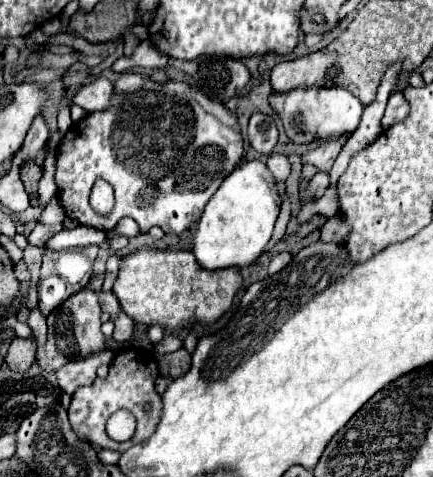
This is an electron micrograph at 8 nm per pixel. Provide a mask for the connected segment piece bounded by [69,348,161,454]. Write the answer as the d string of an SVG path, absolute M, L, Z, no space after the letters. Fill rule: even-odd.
M127 348L127 350L119 352L111 362L107 378L95 378L93 384L77 388L77 392L71 396L69 422L71 422L73 430L77 432L77 436L81 436L81 440L85 440L89 444L95 444L95 446L107 448L107 450L115 450L115 452L121 452L121 454L127 448L131 448L133 444L139 444L141 440L149 438L155 432L157 420L161 416L161 396L155 390L157 374L159 374L157 372L157 362L155 362L155 356L151 352L149 354L139 352L135 348ZM147 404L151 406L151 410L145 412ZM117 410L129 410L137 420L137 430L135 430L133 438L127 440L127 442L115 442L105 432L105 424L107 424L109 416L115 414Z

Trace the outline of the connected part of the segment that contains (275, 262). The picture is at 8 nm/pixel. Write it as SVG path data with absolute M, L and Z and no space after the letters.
M279 252L277 256L273 256L271 258L271 262L269 262L269 268L267 268L267 272L269 272L269 276L273 276L273 274L277 274L279 270L283 270L287 264L291 262L291 254L289 252Z

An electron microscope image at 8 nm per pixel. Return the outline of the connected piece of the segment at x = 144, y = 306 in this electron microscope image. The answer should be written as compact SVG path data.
M137 250L123 258L113 294L119 298L121 310L143 326L161 326L179 332L193 324L217 322L233 304L243 278L237 268L205 270L197 264L189 250Z

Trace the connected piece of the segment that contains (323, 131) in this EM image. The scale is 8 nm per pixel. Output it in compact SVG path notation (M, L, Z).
M307 88L291 90L287 94L271 94L271 108L279 114L283 128L291 142L309 144L315 140L339 140L357 130L363 116L363 104L345 88Z

